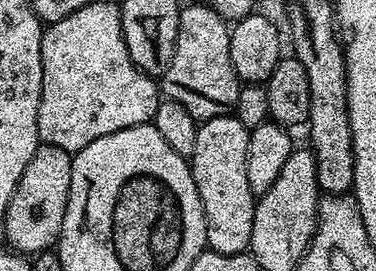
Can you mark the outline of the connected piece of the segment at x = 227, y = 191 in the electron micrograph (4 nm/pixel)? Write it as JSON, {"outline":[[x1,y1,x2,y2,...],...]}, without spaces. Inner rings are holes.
{"outline":[[231,114,203,120,197,126,196,132,198,141,194,141,190,166,204,210,207,250,227,255,243,255,250,248,250,233,254,229,254,209,257,201,257,196,253,195,250,189,250,181,246,181,246,145,249,128,244,127,242,121,236,119,235,114]]}

